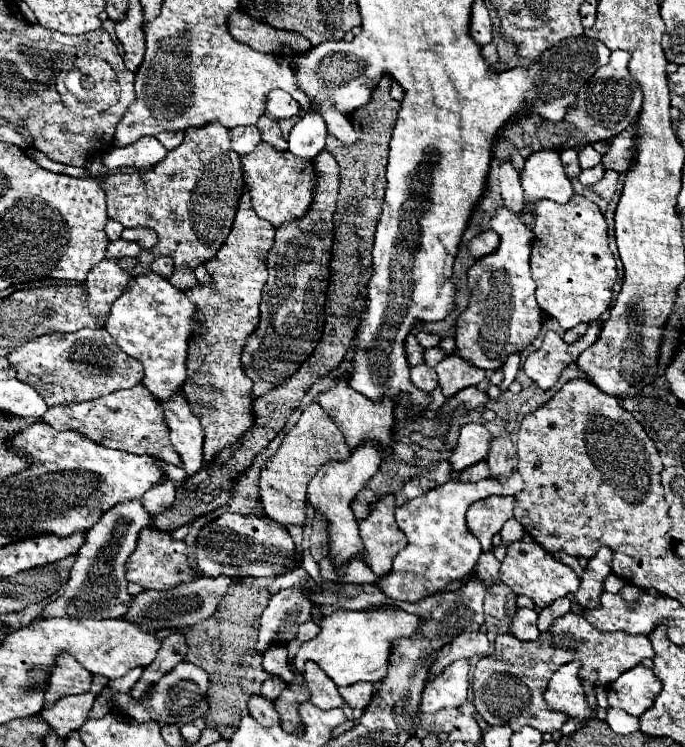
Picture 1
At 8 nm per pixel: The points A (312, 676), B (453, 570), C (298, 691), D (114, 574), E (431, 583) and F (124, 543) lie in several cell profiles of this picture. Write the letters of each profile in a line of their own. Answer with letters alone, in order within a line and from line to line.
A
B E
C
D F

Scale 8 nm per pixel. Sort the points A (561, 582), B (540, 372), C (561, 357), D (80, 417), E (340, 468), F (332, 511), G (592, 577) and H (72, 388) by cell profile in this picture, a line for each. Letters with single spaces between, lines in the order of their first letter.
A
B C
D
E F
G
H

